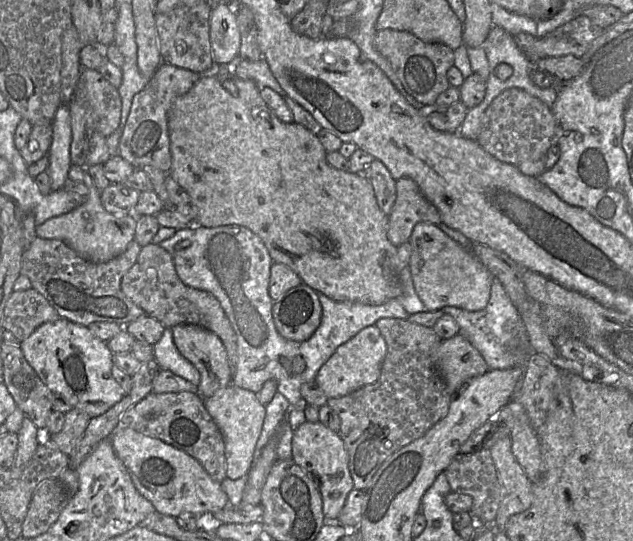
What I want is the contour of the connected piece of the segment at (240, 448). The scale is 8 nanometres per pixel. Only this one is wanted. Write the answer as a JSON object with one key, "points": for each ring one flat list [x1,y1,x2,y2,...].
{"points":[[233,384,204,399,204,406,224,438,226,477,231,480,247,477,251,469,256,443,262,431,265,406,259,402,257,394,238,388]]}

